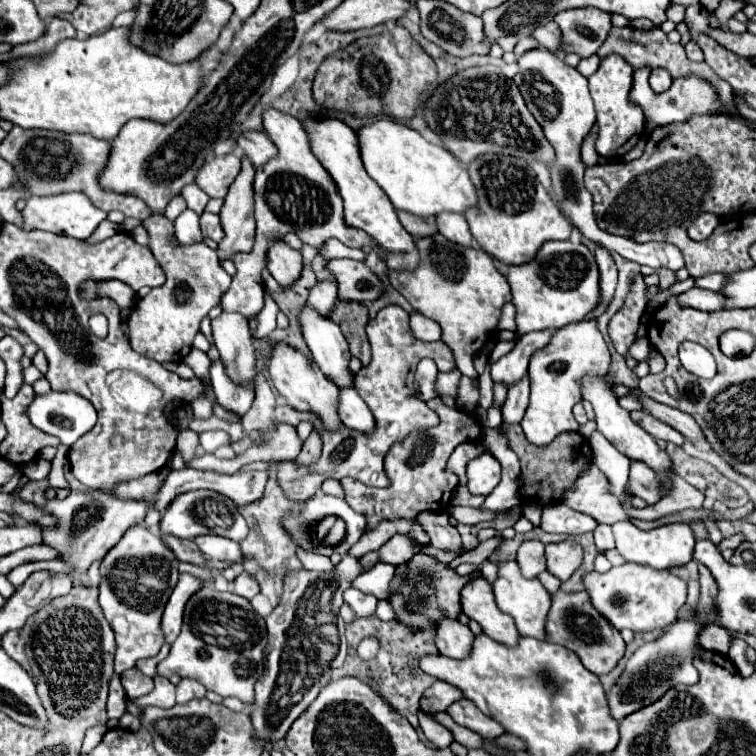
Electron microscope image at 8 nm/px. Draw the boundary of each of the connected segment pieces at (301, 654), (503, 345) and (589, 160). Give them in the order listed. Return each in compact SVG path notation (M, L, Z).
M342 556L336 572L308 572L290 570L284 578L284 596L274 612L266 618L268 648L266 668L256 682L256 704L252 708L252 726L256 736L266 744L270 740L282 740L292 722L316 700L322 686L330 682L336 668L346 658L344 620L338 610L342 604L342 592L350 586L350 580L362 574L358 558Z
M518 331L515 332L514 342L498 342L494 350L492 351L490 358L488 358L488 364L493 364L500 357L508 353L514 347L517 339L519 338Z
M596 126L592 128L592 134L584 140L584 144L582 144L582 162L584 162L584 166L586 168L592 168L592 166L596 166L598 164L598 154L596 154L596 150L594 150L594 136L596 136Z

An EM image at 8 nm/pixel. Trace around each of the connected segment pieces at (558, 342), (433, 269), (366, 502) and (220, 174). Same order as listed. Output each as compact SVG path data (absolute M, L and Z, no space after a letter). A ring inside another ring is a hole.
M596 318L562 326L548 346L536 350L530 358L530 404L520 422L528 442L546 446L562 432L576 432L578 422L574 420L572 406L582 400L580 378L586 378L586 374L606 376L610 362L610 350L598 330Z
M442 234L420 238L416 244L420 250L418 268L414 272L388 272L390 282L412 304L412 308L442 326L442 340L452 348L456 368L470 368L472 378L478 378L478 372L470 362L474 352L472 342L488 342L492 332L496 332L502 308L512 300L508 280L498 272L494 258L484 250L456 246Z
M440 398L428 400L428 408L436 410L440 416L440 424L430 430L412 432L404 442L396 442L384 458L384 470L390 478L390 486L386 488L368 488L354 478L342 478L340 484L344 488L344 500L360 514L364 514L368 526L366 530L374 530L384 520L414 520L424 510L444 512L450 506L452 490L458 484L454 472L446 470L448 456L452 450L468 440L480 438L480 426L474 414L468 414L460 408L448 408Z
M236 154L214 156L212 162L206 162L198 176L196 184L210 196L210 198L226 198L230 184L240 172L240 158Z

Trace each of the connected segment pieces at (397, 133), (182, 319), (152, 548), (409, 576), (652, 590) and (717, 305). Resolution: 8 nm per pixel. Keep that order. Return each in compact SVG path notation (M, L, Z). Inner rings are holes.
M382 118L364 126L358 132L358 142L366 172L398 210L428 218L442 212L466 214L466 210L478 206L476 188L468 178L468 170L446 148L428 142L416 130Z
M162 216L144 220L144 228L150 232L150 250L166 274L166 282L160 288L150 290L133 308L128 320L128 332L134 350L154 358L156 362L182 362L192 350L192 340L200 328L202 318L218 304L220 296L228 290L232 276L220 266L218 256L204 242L190 246L172 246L170 236L174 226Z
M132 526L104 556L100 574L100 606L116 634L116 672L110 682L108 718L122 718L126 712L126 692L120 684L120 674L132 668L136 660L156 656L164 644L160 632L160 616L164 610L164 598L170 598L178 582L178 558L172 554L172 550L168 550L168 546L164 546L164 540L158 534L152 534L144 526Z
M418 554L412 556L404 566L396 566L396 574L392 578L392 586L390 586L390 604L392 610L396 614L396 622L402 622L404 626L412 626L412 628L428 628L428 626L436 626L438 622L452 618L458 620L458 616L462 614L462 602L460 602L460 590L472 580L482 576L480 570L474 570L472 574L460 576L456 572L456 568L452 568L450 564L444 564L432 556L426 554Z
M622 564L614 566L612 570L600 574L596 570L586 572L582 576L582 584L590 596L592 606L616 628L616 630L632 630L632 632L652 632L656 628L666 628L678 618L680 606L686 602L686 582L674 576L670 570L656 570L650 566L640 566L640 564Z
M690 288L688 292L684 292L680 296L680 302L692 308L700 308L700 310L722 310L726 308L726 296L722 292L712 292L712 290L700 290L700 288Z

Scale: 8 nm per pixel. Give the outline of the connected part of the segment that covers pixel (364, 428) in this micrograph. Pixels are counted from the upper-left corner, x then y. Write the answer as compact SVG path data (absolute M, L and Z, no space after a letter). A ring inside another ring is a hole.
M354 388L340 390L340 418L344 426L352 430L360 430L362 434L370 434L376 428L372 412L368 410L366 402L356 394Z

